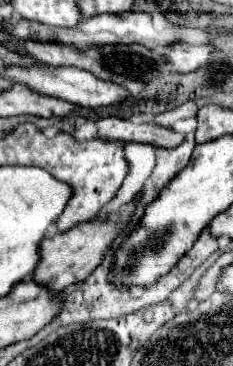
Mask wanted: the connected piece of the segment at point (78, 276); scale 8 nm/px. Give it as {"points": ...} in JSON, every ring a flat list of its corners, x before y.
{"points":[[130,201,108,223,88,221,88,223,82,223,78,227,72,227,66,233,56,233,54,237,42,239,42,243,40,243,40,263,36,265,36,271,32,273,32,279,40,287,44,287,48,291,54,291,54,293,60,293,66,287,84,281,94,271,94,267,102,261,106,249,112,245,116,233,122,231,122,223,130,219,134,207,136,207,136,201]]}

